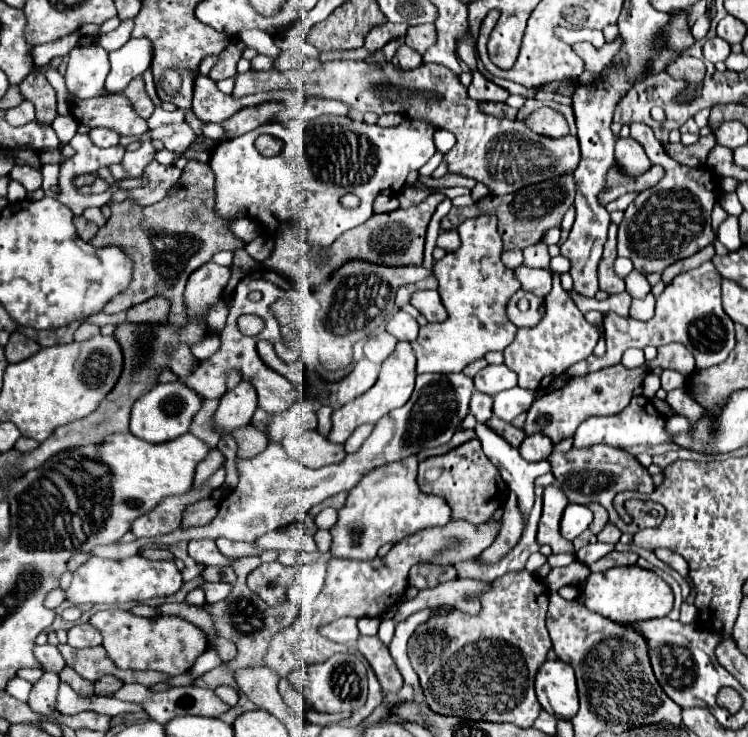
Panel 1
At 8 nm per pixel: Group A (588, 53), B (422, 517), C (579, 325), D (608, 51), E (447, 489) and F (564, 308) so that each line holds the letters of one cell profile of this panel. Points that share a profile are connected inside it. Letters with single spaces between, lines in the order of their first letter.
A D
B
C F
E

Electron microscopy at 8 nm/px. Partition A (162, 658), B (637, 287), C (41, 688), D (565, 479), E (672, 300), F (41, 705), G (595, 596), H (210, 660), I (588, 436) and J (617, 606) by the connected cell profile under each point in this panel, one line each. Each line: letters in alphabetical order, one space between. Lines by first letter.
A
B
C F
D
E
G J
H
I

